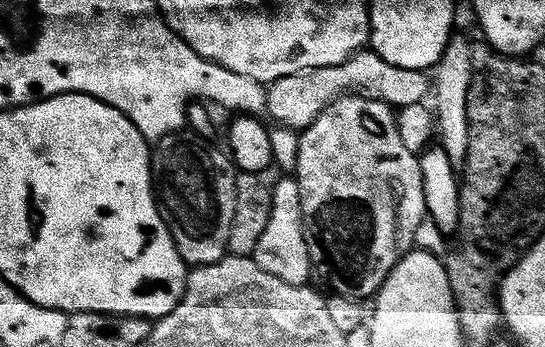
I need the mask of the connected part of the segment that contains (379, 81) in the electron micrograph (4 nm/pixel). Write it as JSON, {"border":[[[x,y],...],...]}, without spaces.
{"border":[[[351,60],[340,63],[338,66],[326,66],[310,68],[305,72],[294,75],[286,75],[280,79],[271,81],[265,91],[265,113],[276,120],[281,127],[303,130],[312,124],[314,118],[318,116],[331,101],[345,95],[347,92],[358,91],[363,95],[372,96],[378,100],[385,100],[387,104],[395,106],[397,109],[405,108],[411,104],[419,104],[425,99],[424,95],[429,95],[430,80],[421,70],[406,70],[396,68],[392,64],[384,64],[382,70],[358,70],[357,61]]]}

